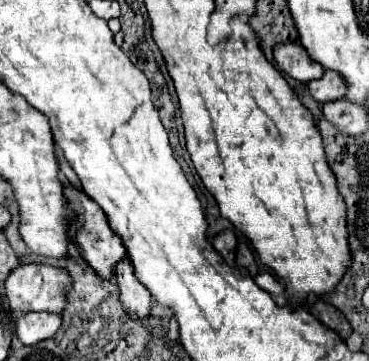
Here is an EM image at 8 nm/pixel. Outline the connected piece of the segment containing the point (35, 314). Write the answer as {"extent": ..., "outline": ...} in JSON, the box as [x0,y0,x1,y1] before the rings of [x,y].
{"extent":[16,311,62,345],"outline":[[[30,311],[20,315],[16,321],[16,335],[24,345],[34,345],[52,337],[62,323],[60,313],[46,313],[46,311]]]}

